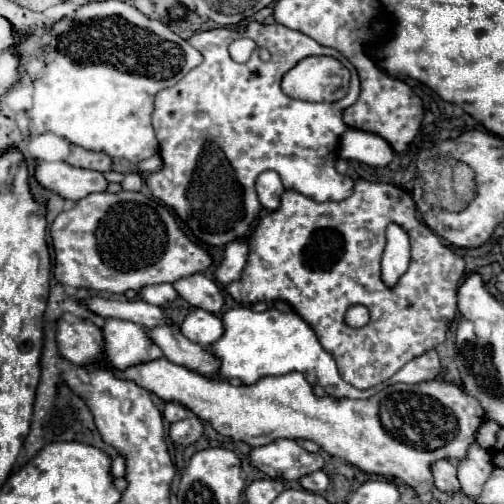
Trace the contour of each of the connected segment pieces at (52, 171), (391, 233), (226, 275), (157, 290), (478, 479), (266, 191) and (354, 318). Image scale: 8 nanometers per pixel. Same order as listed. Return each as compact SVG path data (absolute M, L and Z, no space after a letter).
M36 160L34 178L40 186L68 200L82 200L92 192L104 192L108 186L104 174L94 170L82 170L66 162Z
M390 224L386 228L386 248L380 262L382 282L386 286L392 288L398 282L398 278L406 272L408 256L410 256L410 238L406 230L402 230L402 226L398 224Z
M234 240L232 244L228 244L224 248L224 256L220 260L220 264L214 270L214 280L218 284L228 284L240 278L244 266L246 266L246 258L248 258L248 240Z
M154 284L154 286L142 286L142 290L138 290L138 298L154 306L164 306L168 302L174 302L178 294L172 288L172 284Z
M470 444L466 458L462 458L456 468L458 468L458 480L462 486L462 492L468 498L476 498L482 492L486 478L492 474L494 464L490 454L484 448L480 448L478 444Z
M266 170L256 180L256 192L258 200L266 210L276 210L280 206L280 196L284 194L284 186L280 182L280 176L272 170Z
M356 305L347 310L344 320L353 328L361 328L369 322L370 314L366 307Z

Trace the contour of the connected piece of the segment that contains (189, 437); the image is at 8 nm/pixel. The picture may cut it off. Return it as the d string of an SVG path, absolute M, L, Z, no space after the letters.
M190 416L186 420L174 422L168 428L168 438L174 444L182 444L182 446L194 444L202 434L204 434L204 428L202 428L202 424L200 424L200 420L196 416Z

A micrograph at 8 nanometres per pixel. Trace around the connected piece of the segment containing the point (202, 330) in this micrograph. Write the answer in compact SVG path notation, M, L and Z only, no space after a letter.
M192 310L180 324L180 332L194 344L210 346L222 336L222 320L206 310Z

